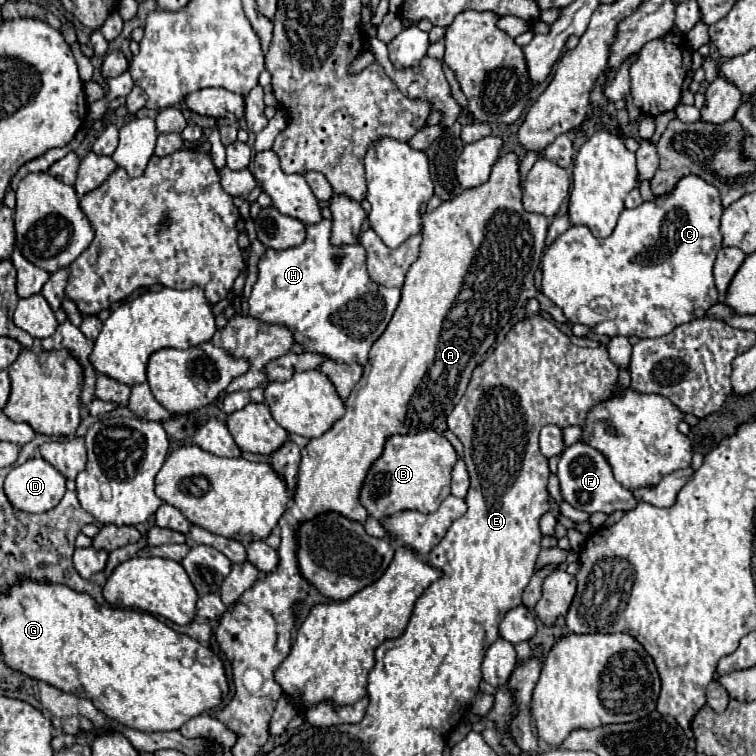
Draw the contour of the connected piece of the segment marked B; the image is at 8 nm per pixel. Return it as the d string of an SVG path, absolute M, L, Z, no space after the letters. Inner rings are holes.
M424 430L412 436L390 436L382 456L368 472L360 502L376 520L400 510L418 510L430 514L450 494L450 472L456 460L458 454L454 446L436 430Z

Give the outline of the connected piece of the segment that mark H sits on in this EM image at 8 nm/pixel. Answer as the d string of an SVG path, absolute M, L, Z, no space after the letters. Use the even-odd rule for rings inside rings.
M330 220L308 226L302 246L282 252L266 250L260 256L258 282L252 288L248 312L262 322L290 324L294 340L308 352L364 366L370 346L386 330L400 302L400 288L386 288L372 282L364 266L346 270L346 254L366 254L366 250L360 244L342 248L332 246L330 226ZM336 256L344 256L340 264Z

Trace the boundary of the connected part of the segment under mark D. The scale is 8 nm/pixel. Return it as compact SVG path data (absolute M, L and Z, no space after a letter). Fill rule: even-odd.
M34 456L10 470L4 482L4 492L18 510L48 512L62 500L66 478L42 456Z

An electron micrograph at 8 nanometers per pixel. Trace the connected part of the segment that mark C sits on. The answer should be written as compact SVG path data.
M684 176L672 194L668 196L658 196L650 202L640 204L638 208L632 210L622 210L618 224L614 228L614 232L608 238L594 238L592 232L586 226L570 226L562 236L558 236L558 240L554 240L554 244L550 244L542 256L542 294L548 296L558 308L562 308L564 316L570 320L570 324L586 324L592 328L592 332L596 334L606 334L606 336L638 336L638 338L656 338L656 336L664 336L668 332L672 332L676 326L686 324L690 320L702 318L706 314L706 310L720 300L720 294L716 290L714 284L714 260L718 250L722 248L722 234L720 234L720 216L722 216L722 204L720 204L720 194L716 190L716 186L702 182L702 178L698 176Z

